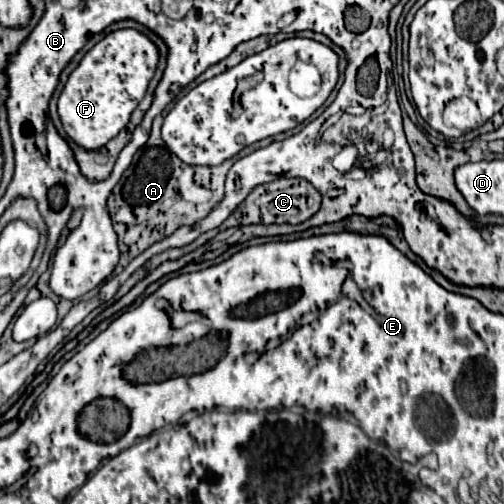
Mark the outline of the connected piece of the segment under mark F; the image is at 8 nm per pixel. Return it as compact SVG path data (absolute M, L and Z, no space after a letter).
M121 29L101 39L69 75L59 97L59 117L67 135L85 149L99 149L127 123L157 69L157 47L135 29Z

